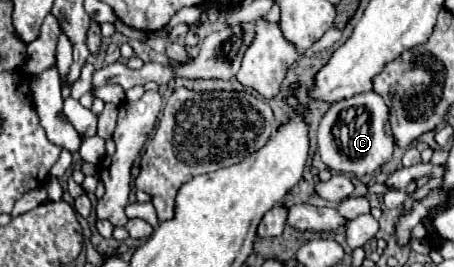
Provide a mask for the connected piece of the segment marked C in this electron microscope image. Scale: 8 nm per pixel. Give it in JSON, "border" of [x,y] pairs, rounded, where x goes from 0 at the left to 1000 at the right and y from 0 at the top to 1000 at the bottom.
{"border":[[[824,341],[736,386],[700,468],[700,573],[709,603],[736,640],[775,648],[784,663],[824,648],[833,625],[859,603],[868,566],[868,513],[855,438],[855,393]]]}

